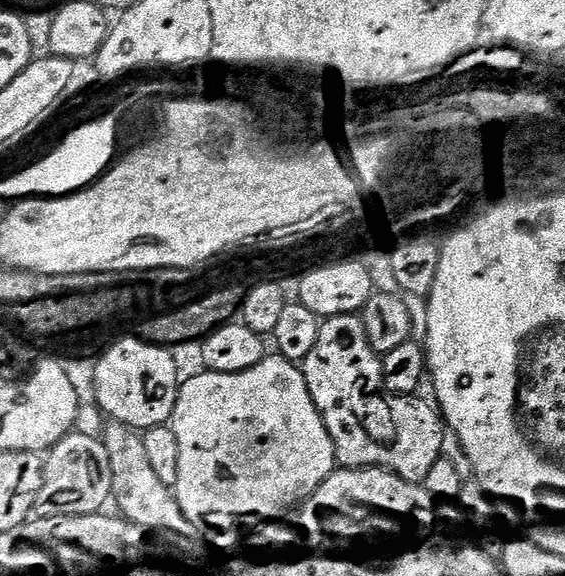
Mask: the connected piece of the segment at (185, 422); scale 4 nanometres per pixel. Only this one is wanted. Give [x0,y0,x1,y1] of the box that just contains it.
[171,356,338,550]

